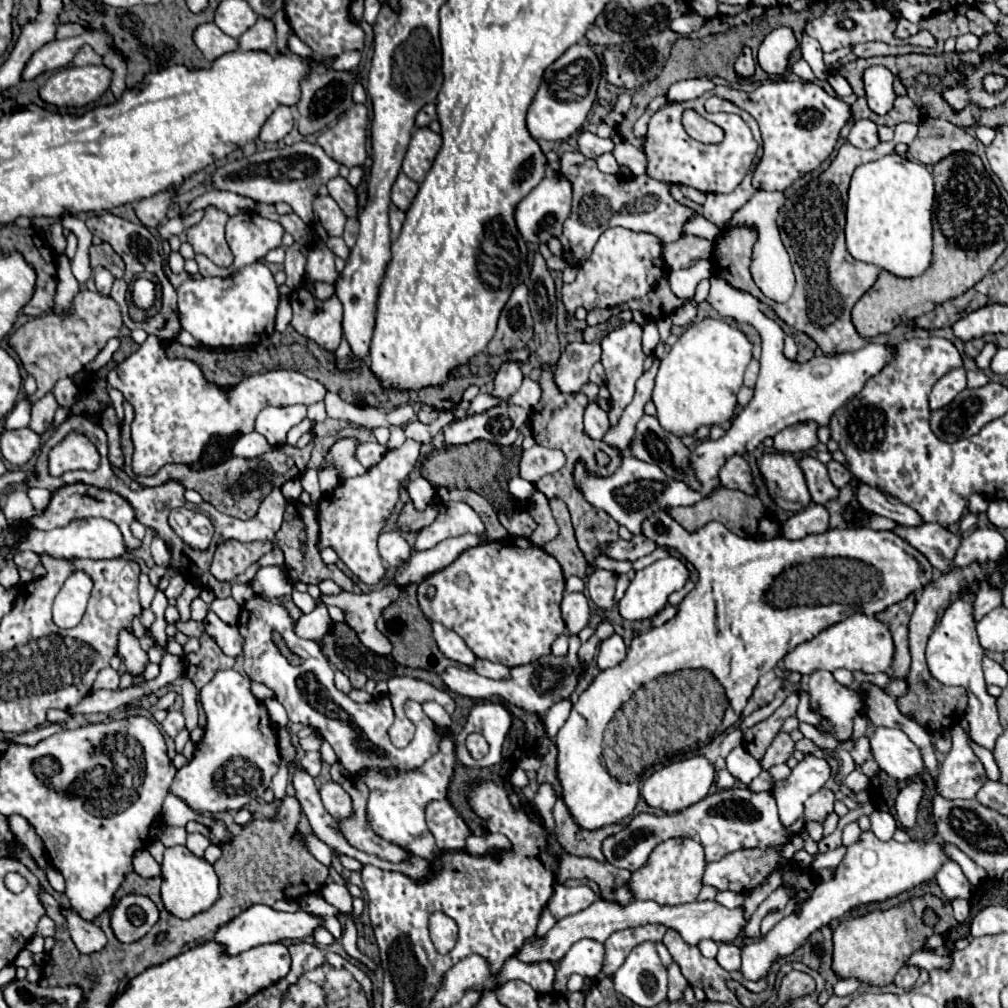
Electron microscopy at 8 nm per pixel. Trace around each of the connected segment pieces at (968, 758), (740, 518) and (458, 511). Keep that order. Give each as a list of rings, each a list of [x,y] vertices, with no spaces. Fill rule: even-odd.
[[[959,726],[951,728],[951,740],[953,748],[935,774],[937,794],[947,800],[975,798],[983,780],[987,780],[983,764],[969,748],[967,734]]]
[[[719,486],[711,496],[703,498],[701,502],[693,504],[693,506],[677,506],[677,508],[669,508],[667,510],[685,530],[697,530],[701,526],[705,526],[707,522],[711,520],[717,520],[721,522],[729,532],[737,534],[737,536],[749,536],[749,538],[755,538],[757,536],[757,524],[759,520],[765,516],[765,510],[763,510],[763,504],[757,496],[751,496],[751,494],[745,494],[741,490],[729,490],[725,486]]]
[[[441,502],[437,520],[419,532],[415,550],[429,550],[447,538],[463,534],[483,534],[483,522],[477,512],[465,502]]]

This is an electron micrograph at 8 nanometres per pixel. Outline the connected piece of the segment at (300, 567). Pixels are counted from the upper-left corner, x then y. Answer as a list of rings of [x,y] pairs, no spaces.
[[[289,502],[287,508],[285,508],[285,520],[283,520],[283,528],[279,530],[279,536],[275,536],[277,544],[281,546],[283,554],[285,554],[285,566],[287,566],[287,574],[293,582],[301,580],[305,584],[319,584],[321,580],[329,578],[333,580],[335,584],[339,584],[343,590],[347,592],[355,592],[359,594],[359,586],[347,576],[343,574],[335,564],[325,564],[321,560],[321,554],[319,554],[319,522],[317,522],[317,514],[301,504],[301,502]]]

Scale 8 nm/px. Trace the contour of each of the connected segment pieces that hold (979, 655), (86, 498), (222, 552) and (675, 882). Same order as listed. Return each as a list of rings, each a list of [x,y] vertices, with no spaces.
[[[963,594],[961,600],[955,600],[955,604],[951,604],[941,622],[937,624],[935,632],[929,638],[927,644],[927,666],[931,670],[931,674],[945,686],[963,686],[967,690],[969,696],[969,704],[967,704],[967,722],[971,726],[971,738],[979,744],[985,746],[989,750],[993,750],[997,736],[1003,732],[1003,726],[999,722],[999,712],[997,712],[997,700],[993,696],[989,696],[987,692],[987,684],[983,678],[983,670],[981,670],[981,660],[985,656],[977,636],[975,636],[975,622],[971,618],[973,612],[973,594]]]
[[[71,484],[71,486],[63,486],[59,488],[53,496],[51,496],[51,502],[49,506],[45,508],[43,516],[41,518],[33,518],[33,520],[27,520],[30,526],[35,528],[55,528],[55,526],[67,526],[69,522],[73,520],[83,520],[83,518],[91,518],[91,516],[97,516],[97,518],[107,518],[111,520],[113,524],[117,524],[117,528],[121,530],[123,534],[123,540],[125,540],[125,548],[127,552],[133,552],[133,550],[139,550],[141,548],[141,540],[133,538],[133,534],[129,532],[129,524],[135,520],[135,510],[133,506],[123,500],[119,494],[115,492],[103,492],[99,488],[91,488],[87,484]]]
[[[231,540],[225,546],[217,546],[211,574],[217,580],[233,580],[237,574],[245,572],[253,562],[257,562],[261,556],[267,554],[271,548],[271,542],[237,542]]]
[[[691,838],[667,840],[655,848],[651,860],[643,866],[643,870],[633,872],[631,890],[634,898],[653,900],[663,905],[679,905],[696,901],[701,890],[701,876],[705,868],[705,852],[703,846]]]

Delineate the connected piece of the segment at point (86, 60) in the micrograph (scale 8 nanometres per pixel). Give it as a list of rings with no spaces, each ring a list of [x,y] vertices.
[[[81,46],[81,50],[75,54],[75,58],[73,58],[73,64],[75,66],[87,66],[87,64],[101,64],[101,56],[97,56],[95,52],[93,52],[93,48],[91,46]]]

